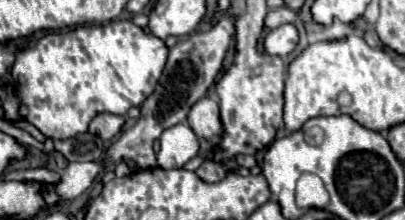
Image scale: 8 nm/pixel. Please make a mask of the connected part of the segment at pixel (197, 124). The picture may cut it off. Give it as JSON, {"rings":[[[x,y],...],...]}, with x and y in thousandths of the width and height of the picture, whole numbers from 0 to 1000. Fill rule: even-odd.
{"rings":[[[504,436],[494,464],[474,482],[464,518],[464,564],[479,591],[479,609],[494,627],[509,627],[509,636],[543,627],[553,600],[553,573],[543,555],[538,464]]]}

